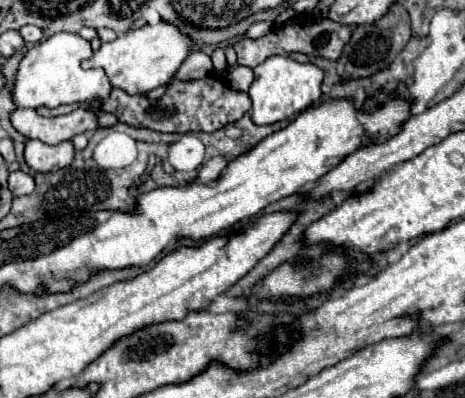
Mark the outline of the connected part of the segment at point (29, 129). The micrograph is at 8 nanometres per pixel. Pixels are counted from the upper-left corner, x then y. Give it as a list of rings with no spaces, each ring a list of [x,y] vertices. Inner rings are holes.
[[[81,106],[71,114],[55,118],[43,118],[33,108],[17,108],[11,114],[11,122],[23,136],[37,138],[47,144],[59,144],[71,140],[77,134],[83,134],[85,130],[99,128],[95,110],[87,106]]]

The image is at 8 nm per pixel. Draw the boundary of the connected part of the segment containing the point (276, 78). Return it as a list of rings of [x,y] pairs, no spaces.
[[[271,56],[263,64],[255,68],[259,80],[269,78],[269,90],[249,90],[249,98],[253,102],[251,118],[255,124],[273,124],[279,120],[285,120],[293,114],[299,114],[307,110],[311,104],[321,100],[321,82],[323,82],[323,70],[315,64],[307,62],[295,62],[289,56]]]

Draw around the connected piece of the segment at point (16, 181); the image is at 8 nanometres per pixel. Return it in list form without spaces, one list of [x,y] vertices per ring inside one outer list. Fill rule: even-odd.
[[[23,170],[11,172],[11,176],[9,176],[9,190],[13,192],[13,196],[31,194],[35,190],[35,178],[29,172],[23,172]]]

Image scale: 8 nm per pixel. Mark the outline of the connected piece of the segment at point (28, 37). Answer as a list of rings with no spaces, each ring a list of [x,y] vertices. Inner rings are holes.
[[[23,26],[19,32],[27,44],[37,44],[43,38],[43,30],[37,26]]]

